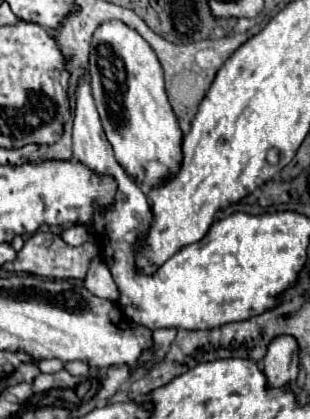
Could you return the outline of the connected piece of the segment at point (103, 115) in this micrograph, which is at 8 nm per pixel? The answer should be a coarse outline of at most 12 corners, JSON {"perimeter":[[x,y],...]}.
{"perimeter":[[124,22],[94,32],[88,72],[116,162],[168,182],[182,130],[154,50]]}

